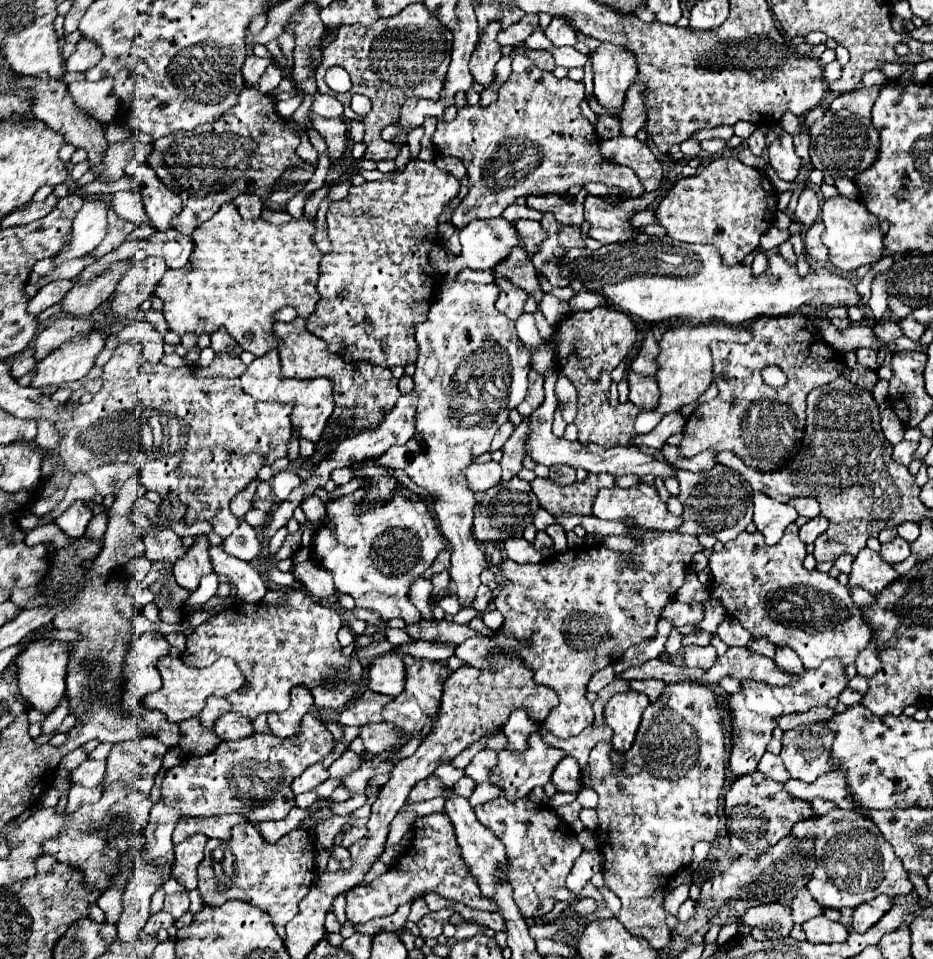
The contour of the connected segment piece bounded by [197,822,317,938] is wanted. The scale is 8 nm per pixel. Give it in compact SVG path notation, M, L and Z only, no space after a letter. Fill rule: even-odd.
M243 822L233 826L233 838L229 840L219 840L219 838L209 838L207 846L205 846L205 858L199 864L197 872L199 872L199 892L205 900L205 904L209 906L221 906L227 900L245 900L257 908L261 908L263 912L271 914L275 930L281 938L285 938L285 926L287 922L291 922L297 914L297 906L301 902L301 898L305 898L305 894L309 892L309 886L317 874L317 866L315 866L315 840L313 834L307 830L293 830L289 834L285 834L281 840L277 842L265 842L261 838L261 832L257 830L257 826L253 822ZM231 854L231 862L227 864L227 856Z

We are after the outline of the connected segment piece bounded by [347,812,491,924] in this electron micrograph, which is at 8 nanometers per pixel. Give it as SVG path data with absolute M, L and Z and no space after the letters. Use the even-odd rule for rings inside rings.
M443 812L417 818L413 824L413 842L409 850L403 852L399 862L391 866L385 874L377 876L369 886L355 886L353 890L349 890L347 918L355 924L363 924L377 916L393 914L399 906L411 904L417 896L427 892L435 892L455 902L463 902L469 908L491 912L491 902L483 898L477 880L461 860L461 850L455 840L453 824L449 822L449 816Z

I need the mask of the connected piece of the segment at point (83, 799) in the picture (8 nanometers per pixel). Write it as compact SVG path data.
M71 782L69 788L69 802L67 802L67 812L73 814L75 810L79 810L83 804L95 804L101 798L101 786L95 788L85 788L85 786L77 786L75 782Z

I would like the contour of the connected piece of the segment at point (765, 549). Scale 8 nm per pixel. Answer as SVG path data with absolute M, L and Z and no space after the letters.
M789 524L781 542L775 546L767 546L761 532L741 532L735 540L727 542L721 552L709 556L709 568L715 572L709 590L715 598L721 598L723 606L729 604L731 610L735 610L733 616L751 632L753 638L767 638L777 646L793 648L805 668L817 668L825 658L839 658L845 666L855 664L857 654L861 654L871 640L871 630L863 622L859 608L853 604L849 588L841 586L829 574L805 570L805 554L805 542L799 538L797 524Z

